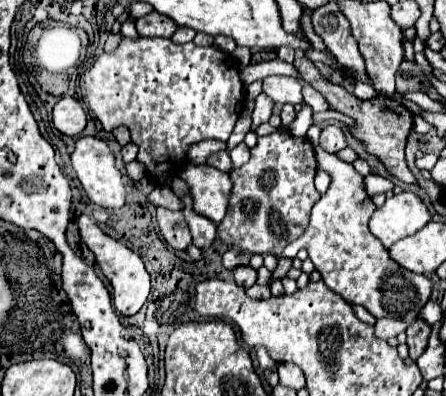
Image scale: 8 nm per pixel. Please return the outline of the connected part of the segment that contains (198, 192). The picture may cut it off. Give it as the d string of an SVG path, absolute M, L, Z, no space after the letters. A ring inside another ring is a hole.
M185 163L179 177L189 185L193 195L193 209L211 221L219 223L227 211L227 199L231 193L229 173L223 173L211 165Z

